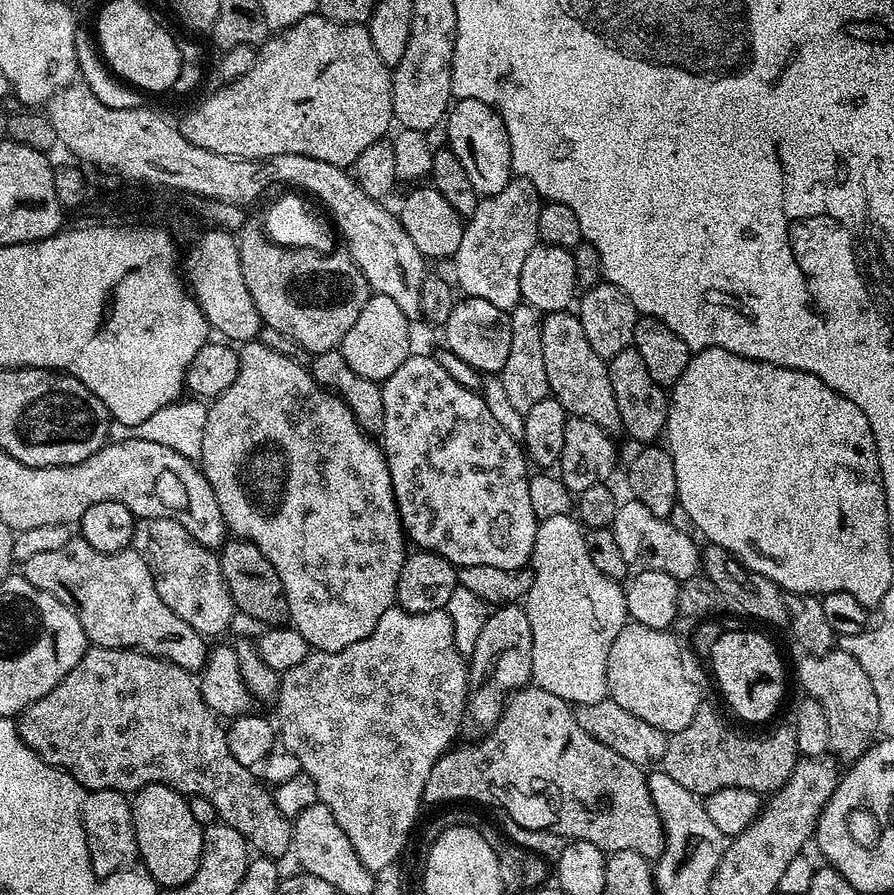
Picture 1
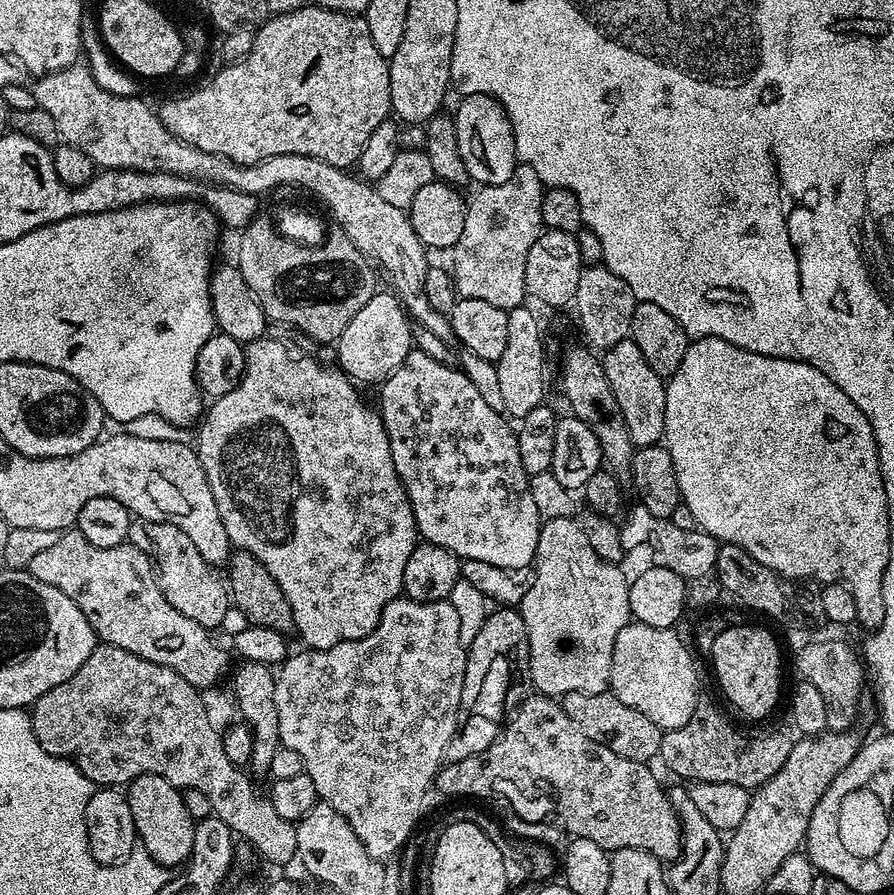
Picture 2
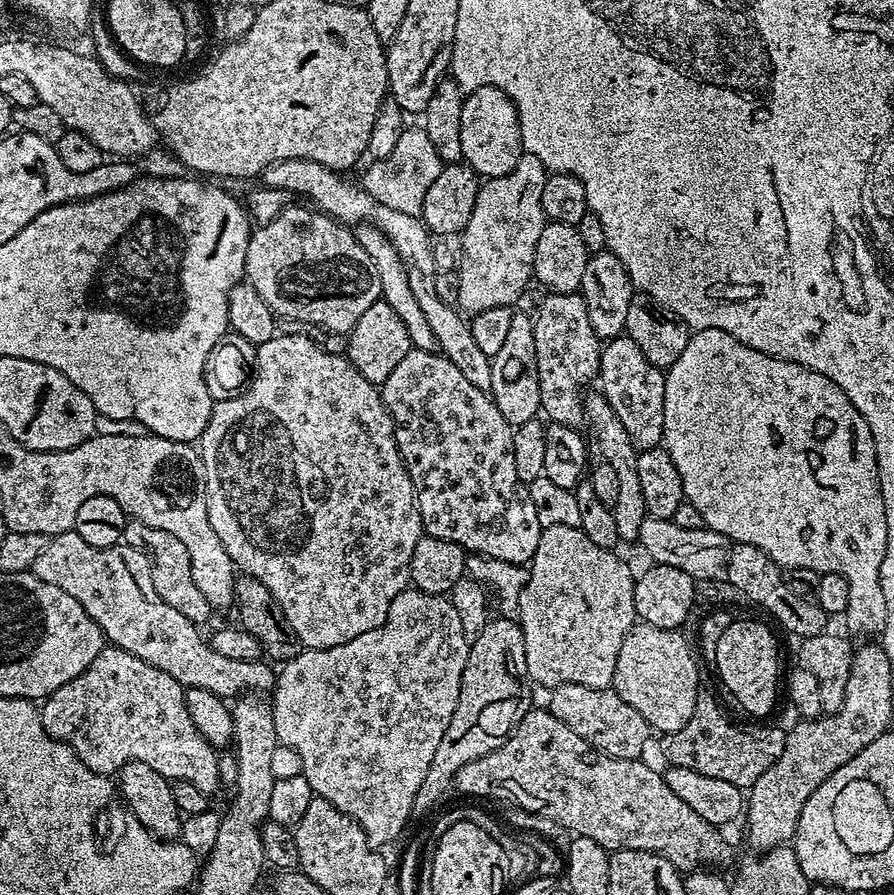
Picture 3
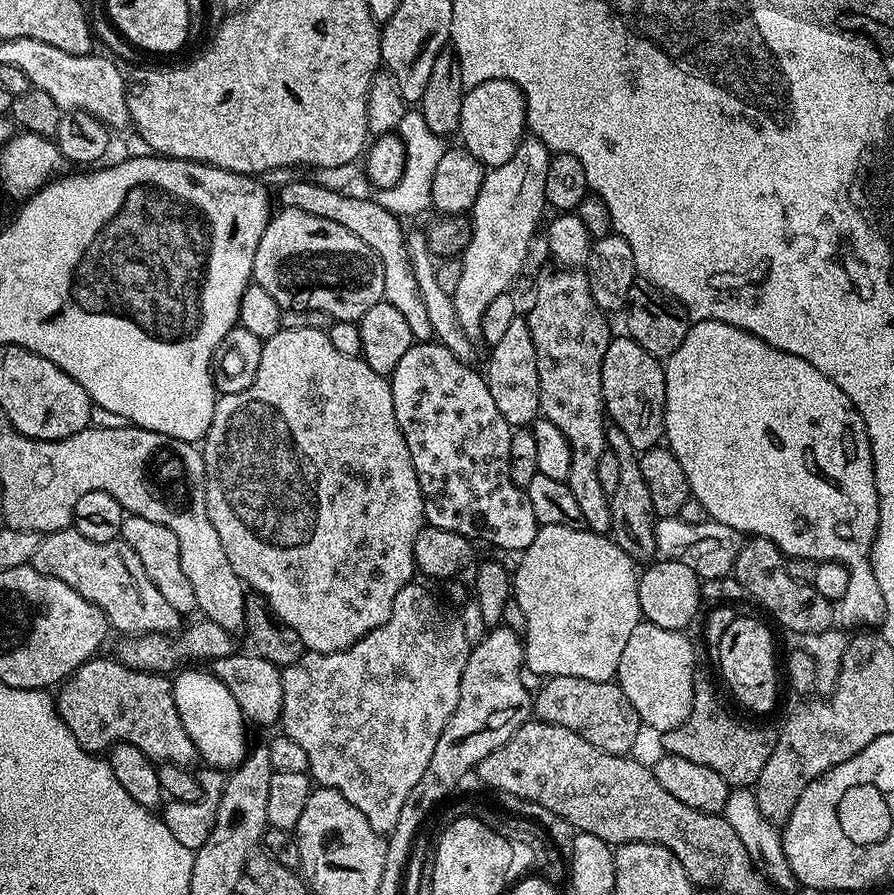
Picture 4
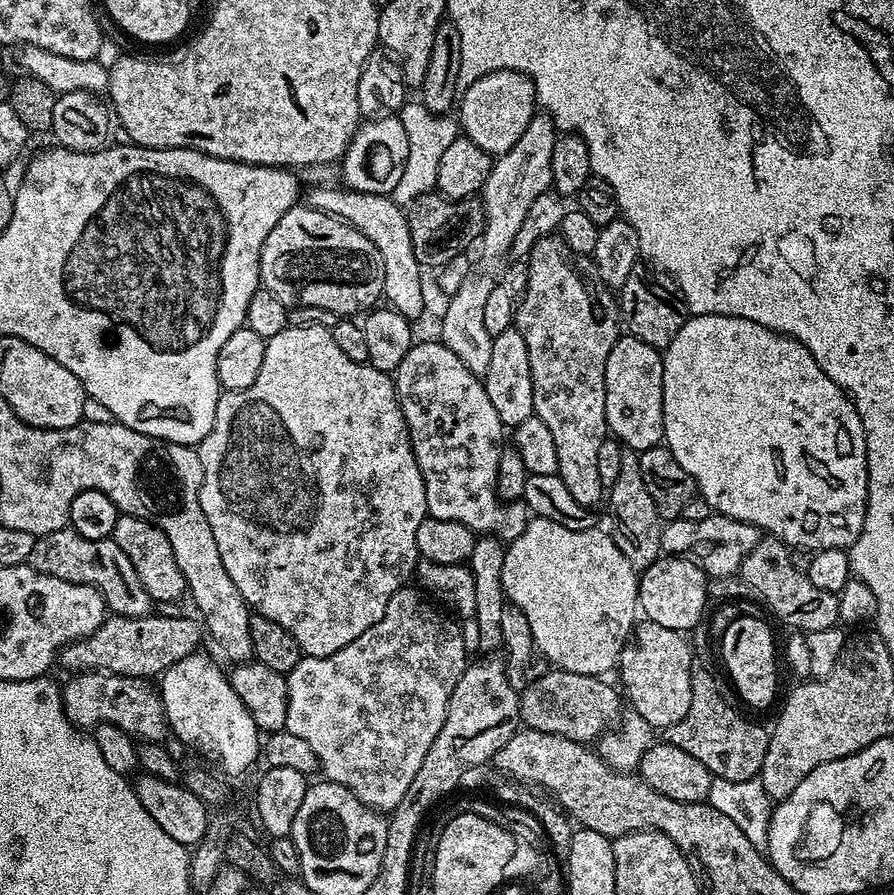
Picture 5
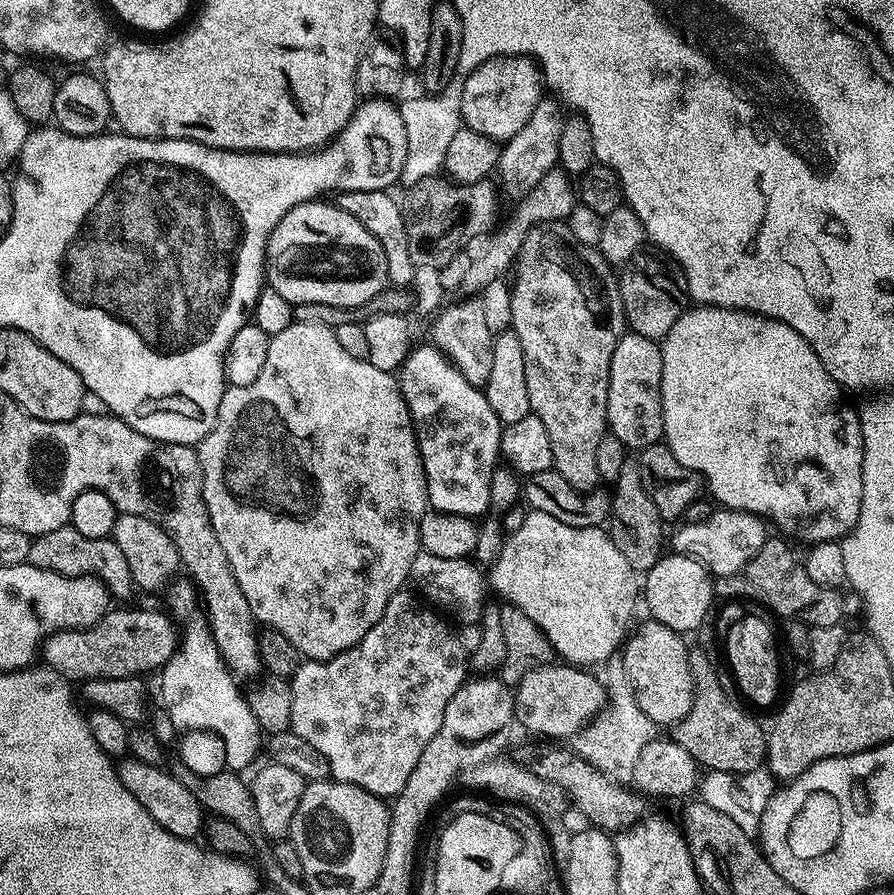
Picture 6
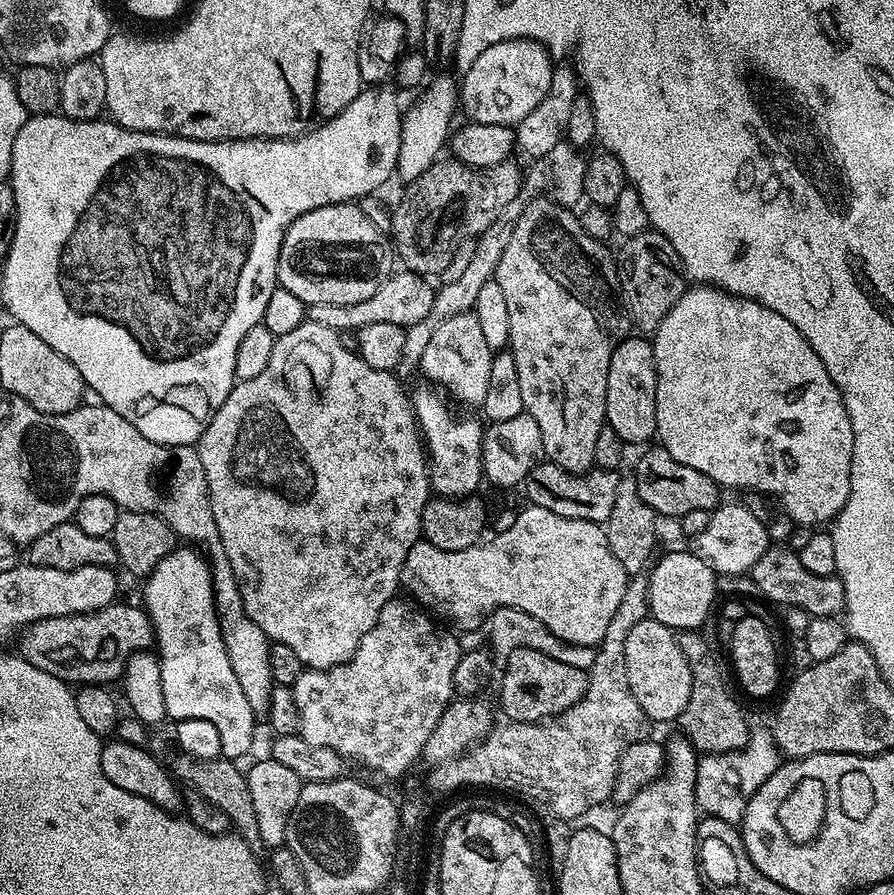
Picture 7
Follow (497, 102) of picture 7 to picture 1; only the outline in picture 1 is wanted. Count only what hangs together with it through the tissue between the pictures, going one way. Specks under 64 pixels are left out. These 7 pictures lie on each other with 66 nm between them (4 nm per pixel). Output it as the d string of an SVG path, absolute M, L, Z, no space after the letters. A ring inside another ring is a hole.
M465 96L451 105L446 117L447 124L447 147L451 148L458 162L462 162L462 167L470 177L470 186L474 186L474 190L482 198L498 194L498 190L506 187L514 176L510 158L510 138L506 134L506 126L499 112L486 106L486 102L478 102L472 96Z

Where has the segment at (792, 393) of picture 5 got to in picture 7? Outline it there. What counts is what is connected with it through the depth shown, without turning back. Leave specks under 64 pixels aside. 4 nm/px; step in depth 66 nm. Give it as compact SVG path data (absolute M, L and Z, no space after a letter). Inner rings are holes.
M692 286L682 293L680 301L672 307L670 314L662 318L650 341L657 366L656 436L669 454L686 466L694 466L694 470L702 470L702 474L706 474L706 478L720 485L721 489L749 488L747 491L752 494L763 494L768 498L777 496L793 525L824 526L835 520L842 506L846 506L846 498L850 498L850 462L854 454L854 430L840 387L832 381L830 374L826 374L822 358L814 354L814 346L806 342L794 322L786 322L782 314L774 314L774 310L753 300L745 300L743 296L732 296L722 288Z

